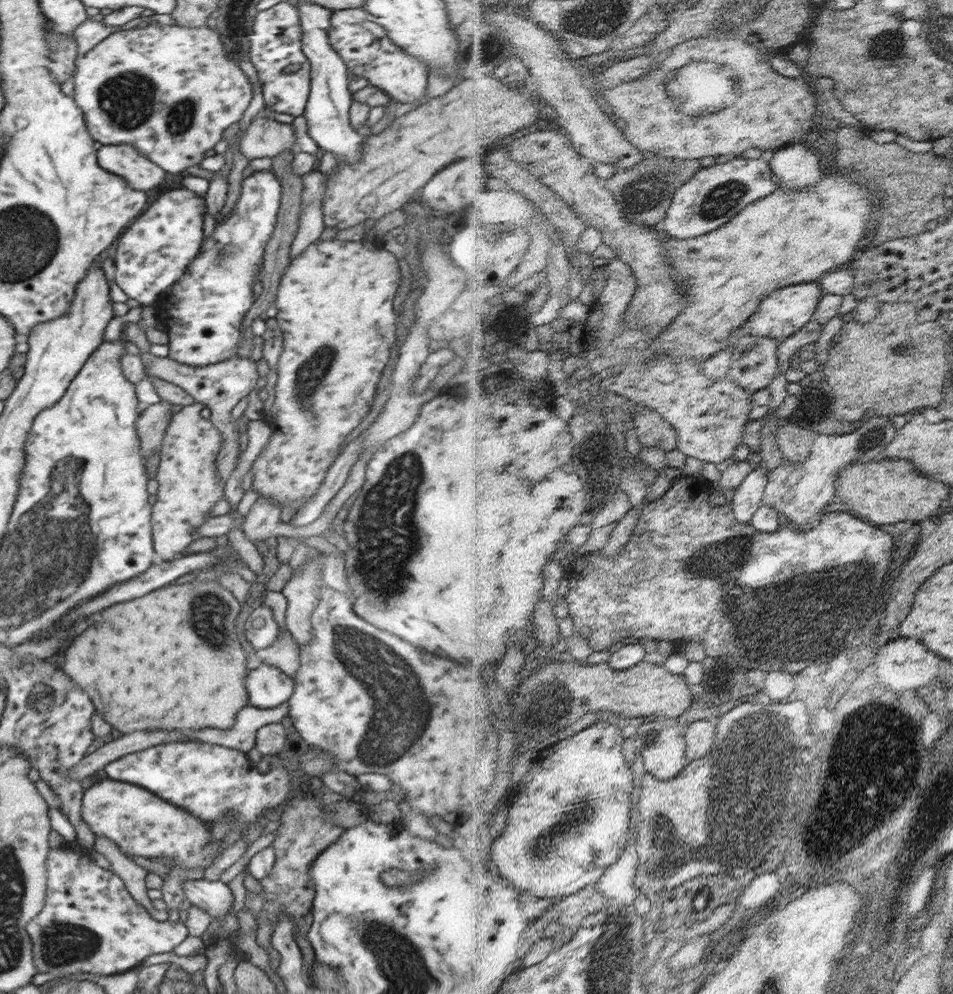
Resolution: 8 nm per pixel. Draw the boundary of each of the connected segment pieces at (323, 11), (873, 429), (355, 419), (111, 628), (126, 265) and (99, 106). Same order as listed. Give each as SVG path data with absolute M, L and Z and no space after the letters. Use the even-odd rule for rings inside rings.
M310 1L298 4L302 29L302 52L310 61L311 87L306 108L302 116L307 120L308 135L325 151L332 152L338 162L355 163L361 155L365 137L356 133L349 119L349 108L353 103L353 93L349 89L348 69L342 57L330 46L325 31L333 11Z
M879 415L845 435L820 434L815 440L812 456L806 462L787 459L782 467L770 473L765 503L784 513L790 523L796 526L808 525L816 514L824 514L832 500L839 498L837 484L840 472L844 472L850 464L878 459L880 452L884 452L886 446L896 440L899 431L892 422L892 416Z
M334 237L324 242L316 242L316 244L313 242L310 248L306 248L306 252L302 252L302 256L299 254L295 258L290 258L286 271L281 277L277 289L277 297L273 303L278 309L275 320L278 322L280 330L282 330L282 335L284 335L284 346L282 346L282 354L280 354L280 360L278 360L278 383L276 388L274 388L274 402L272 402L272 407L268 410L267 415L265 411L262 414L263 421L271 427L272 435L251 467L253 478L251 488L259 496L269 496L274 500L279 500L283 506L296 506L296 508L301 508L321 488L328 469L334 465L334 462L339 456L339 452L341 452L340 446L346 442L348 434L352 434L352 430L368 414L370 405L374 399L374 393L376 393L377 385L380 382L380 376L382 376L382 370L384 370L386 362L390 358L390 348L396 342L396 318L394 318L392 300L396 296L398 284L400 284L398 258L394 253L386 251L384 246L377 241L340 241Z
M193 580L184 584L164 586L142 598L106 608L100 614L102 618L96 624L92 624L88 630L84 630L70 644L70 648L66 650L66 662L61 669L84 692L88 692L88 696L96 704L96 712L100 712L108 724L112 724L116 730L124 734L142 730L142 726L144 730L227 729L234 724L234 716L240 712L240 708L249 704L247 689L242 686L242 674L246 678L246 666L244 666L246 652L234 636L234 626L236 626L234 622L240 612L241 606L231 589L224 589L219 581ZM202 704L206 712L196 714L194 708L200 710ZM194 716L202 716L198 718L200 722L188 724L190 718Z
M186 189L170 190L151 202L145 211L135 219L121 234L114 254L116 272L115 281L129 296L142 305L156 302L162 293L167 293L171 286L185 273L187 264L201 251L204 240L204 215L207 212L204 196Z
M149 24L144 28L133 27L129 30L113 32L102 42L94 46L82 58L77 58L75 66L77 67L77 72L74 75L75 94L73 98L75 103L82 109L85 126L96 144L98 146L131 144L138 149L138 152L141 152L145 157L154 162L154 164L172 174L197 168L205 158L204 153L213 149L214 145L223 139L224 130L232 126L234 122L239 122L242 114L248 108L250 100L252 100L253 89L248 77L240 69L238 63L226 56L225 45L222 44L221 35L214 28L208 26L188 28L187 26L178 26L176 24Z

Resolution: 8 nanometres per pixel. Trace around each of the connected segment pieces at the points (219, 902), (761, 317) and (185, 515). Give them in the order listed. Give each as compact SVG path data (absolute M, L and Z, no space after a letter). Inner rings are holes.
M201 879L186 881L182 886L192 905L203 908L213 920L224 921L234 902L232 891L225 883Z
M818 281L782 288L762 303L761 309L752 315L750 321L742 327L741 332L754 336L772 337L781 341L792 337L815 318L825 295L825 289Z
M202 406L182 407L180 411L173 413L170 424L167 426L158 457L158 493L156 503L152 505L151 527L153 532L153 547L164 561L171 561L178 555L186 552L189 544L199 538L197 528L200 528L210 516L210 509L224 497L224 482L221 482L218 474L217 458L221 452L222 435L210 419L200 415Z

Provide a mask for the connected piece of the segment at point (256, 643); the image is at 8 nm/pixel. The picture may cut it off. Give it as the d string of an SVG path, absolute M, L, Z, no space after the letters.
M266 605L256 608L247 619L245 635L252 644L251 651L274 644L278 633L278 624L272 617L272 610Z

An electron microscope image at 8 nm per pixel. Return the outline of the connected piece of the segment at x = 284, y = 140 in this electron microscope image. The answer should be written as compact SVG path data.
M270 117L252 119L240 140L240 154L248 160L272 158L288 149L296 149L292 124L280 123Z

